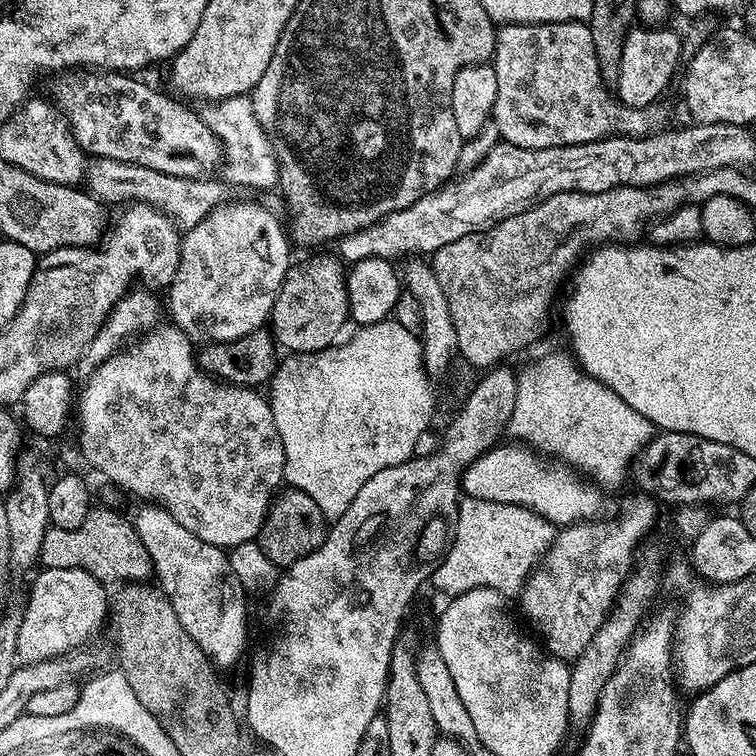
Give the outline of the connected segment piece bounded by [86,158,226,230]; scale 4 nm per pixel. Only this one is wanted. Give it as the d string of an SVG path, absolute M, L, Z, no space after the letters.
M96 158L86 168L86 188L97 200L105 205L120 204L149 204L151 208L157 208L163 216L169 216L172 223L181 230L187 230L198 226L202 218L206 218L211 212L225 203L225 185L215 184L215 179L178 178L174 174L162 174L158 170L150 170L146 166L138 166L130 162L118 162L110 158Z

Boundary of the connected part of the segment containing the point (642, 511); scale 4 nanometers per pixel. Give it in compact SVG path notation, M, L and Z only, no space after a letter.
M648 494L635 495L625 502L617 520L593 518L561 527L547 553L548 565L533 571L518 593L525 618L536 627L535 635L562 661L575 661L594 638L634 567L640 539L656 524L657 501Z

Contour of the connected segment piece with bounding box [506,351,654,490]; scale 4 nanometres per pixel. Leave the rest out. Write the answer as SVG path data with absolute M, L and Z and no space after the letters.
M552 352L516 372L516 401L507 435L541 454L564 461L601 489L616 488L629 479L630 465L636 453L652 439L654 425L638 410L626 406L614 390L586 375L564 352Z

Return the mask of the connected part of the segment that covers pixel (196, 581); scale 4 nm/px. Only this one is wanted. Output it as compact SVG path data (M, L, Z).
M144 502L131 517L136 527L138 538L142 538L142 546L146 546L146 554L150 554L155 583L161 592L168 597L170 606L174 606L174 614L178 614L178 622L186 626L186 634L198 642L198 646L217 669L232 668L244 656L244 647L248 644L248 600L243 585L231 569L229 553L225 549L214 546L210 542L202 542L198 534L190 534L174 514L167 512L155 502Z

